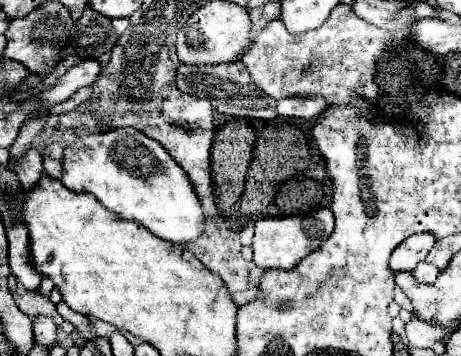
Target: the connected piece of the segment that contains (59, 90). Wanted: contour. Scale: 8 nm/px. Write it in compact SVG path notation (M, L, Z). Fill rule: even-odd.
M82 60L80 64L72 66L64 76L60 76L50 90L40 92L42 94L40 98L44 98L40 102L46 104L46 108L52 108L56 102L68 100L78 88L92 86L98 80L100 72L102 72L102 66L98 60Z

